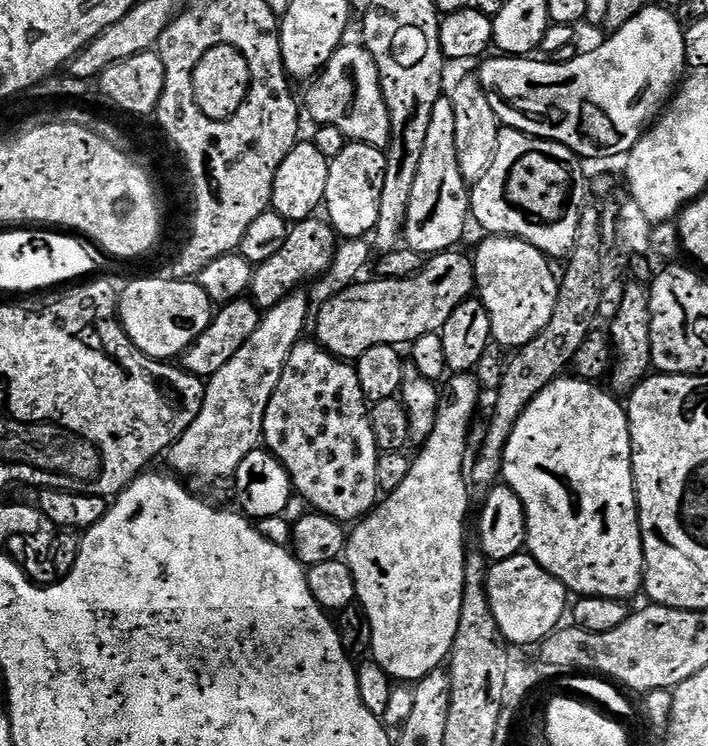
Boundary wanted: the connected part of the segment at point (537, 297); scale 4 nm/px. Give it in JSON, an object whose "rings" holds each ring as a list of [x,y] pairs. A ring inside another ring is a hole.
{"rings":[[[491,234],[483,237],[485,240],[476,248],[474,263],[476,265],[476,292],[478,299],[486,306],[490,314],[490,330],[492,340],[500,343],[509,350],[519,350],[538,338],[554,315],[555,302],[558,301],[560,281],[557,273],[552,273],[549,257],[530,246],[525,240],[513,236],[494,236]]]}

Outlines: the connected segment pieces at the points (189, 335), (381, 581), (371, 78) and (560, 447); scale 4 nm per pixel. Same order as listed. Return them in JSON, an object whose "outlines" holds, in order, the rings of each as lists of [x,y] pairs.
{"outlines":[[[[148,276],[145,280],[132,280],[120,292],[120,322],[134,346],[153,362],[175,361],[210,326],[214,315],[212,299],[200,284],[192,280],[163,279]]],[[[452,374],[447,377],[446,383],[443,385],[445,388],[442,388],[440,392],[440,409],[438,410],[436,425],[430,434],[430,438],[417,451],[420,453],[414,456],[414,459],[411,461],[408,475],[397,489],[387,493],[377,503],[376,507],[351,529],[350,535],[347,537],[344,545],[342,559],[344,563],[350,566],[350,574],[354,574],[357,601],[364,607],[366,614],[370,618],[370,626],[372,627],[371,659],[379,664],[380,668],[388,673],[393,681],[396,682],[400,682],[400,680],[418,682],[423,676],[429,676],[430,673],[437,671],[443,665],[440,663],[443,660],[445,663],[449,659],[452,651],[452,643],[458,634],[458,622],[462,614],[464,560],[466,553],[466,545],[464,546],[464,523],[468,520],[468,508],[470,509],[470,481],[466,475],[464,455],[468,452],[468,427],[471,426],[472,415],[475,414],[476,407],[480,404],[480,384],[474,377],[475,375],[472,374]]],[[[341,44],[328,65],[307,88],[308,93],[302,96],[302,104],[307,115],[309,112],[317,120],[317,125],[337,127],[349,141],[360,141],[372,147],[387,149],[388,143],[392,141],[390,114],[382,94],[378,66],[367,48],[360,44]]],[[[557,378],[552,384],[547,385],[525,408],[525,412],[518,418],[517,424],[514,426],[513,433],[510,434],[509,441],[506,442],[504,467],[502,480],[508,487],[514,490],[514,494],[518,494],[518,498],[522,498],[522,506],[526,510],[526,526],[528,527],[527,551],[539,562],[547,572],[554,578],[558,578],[568,588],[569,593],[575,594],[577,597],[582,596],[601,596],[602,598],[614,598],[615,600],[631,601],[631,596],[638,593],[644,586],[644,543],[640,537],[640,511],[636,509],[636,483],[632,477],[632,439],[630,438],[630,426],[628,425],[628,414],[623,403],[620,404],[615,400],[617,397],[611,391],[603,392],[599,383],[590,380],[581,380],[579,378],[571,378],[572,380],[564,380],[565,378]]]]}

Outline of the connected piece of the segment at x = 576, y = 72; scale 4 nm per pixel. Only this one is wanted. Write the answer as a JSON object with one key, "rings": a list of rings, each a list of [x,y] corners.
{"rings":[[[649,6],[630,18],[626,26],[604,38],[608,40],[602,41],[597,48],[581,51],[570,62],[554,64],[548,58],[536,60],[492,54],[479,65],[478,79],[503,127],[537,136],[539,140],[558,142],[585,161],[596,160],[599,156],[623,157],[640,141],[650,121],[667,105],[685,75],[685,31],[685,25],[680,23],[675,11],[664,6]]]}

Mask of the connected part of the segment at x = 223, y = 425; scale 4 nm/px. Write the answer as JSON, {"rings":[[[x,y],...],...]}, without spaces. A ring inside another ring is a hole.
{"rings":[[[297,290],[292,295],[282,298],[278,306],[267,309],[261,315],[258,330],[250,334],[248,341],[207,381],[204,390],[202,410],[198,410],[198,418],[178,438],[167,453],[166,460],[172,463],[171,471],[184,476],[209,476],[212,480],[220,480],[223,476],[235,477],[238,466],[246,454],[250,454],[255,448],[261,447],[264,434],[264,415],[266,406],[270,406],[270,398],[278,386],[278,378],[282,378],[282,370],[286,366],[286,358],[290,358],[290,350],[300,343],[305,335],[304,327],[310,324],[310,312],[308,316],[308,296],[304,290]]]}

